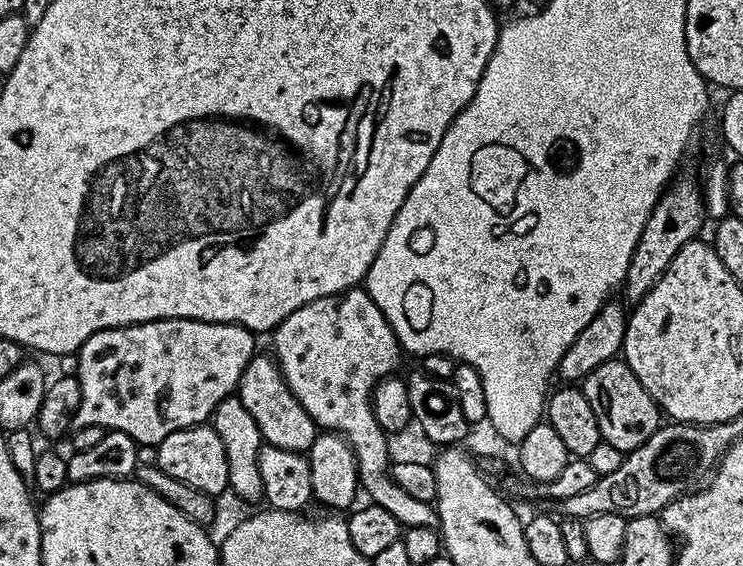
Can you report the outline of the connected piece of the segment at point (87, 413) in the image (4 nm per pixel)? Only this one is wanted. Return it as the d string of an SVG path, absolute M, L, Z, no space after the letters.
M151 320L126 328L107 328L94 334L81 346L80 405L72 419L76 430L111 430L130 434L137 445L155 446L179 428L194 428L211 421L218 402L240 387L246 366L257 355L257 337L240 324L216 324L205 320Z

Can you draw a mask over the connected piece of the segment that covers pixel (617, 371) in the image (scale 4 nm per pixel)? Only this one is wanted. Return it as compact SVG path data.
M617 358L602 362L598 370L584 377L582 387L586 402L594 409L594 418L598 418L600 439L605 445L617 448L620 454L627 454L642 446L662 426L662 413L656 399L638 382L634 370Z

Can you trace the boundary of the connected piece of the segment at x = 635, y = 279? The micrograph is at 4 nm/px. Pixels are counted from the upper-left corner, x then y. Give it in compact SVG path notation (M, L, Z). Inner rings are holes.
M681 175L673 179L665 189L654 210L647 219L646 226L636 243L635 252L631 256L631 265L627 268L627 278L622 286L625 301L632 306L640 304L642 298L649 293L658 282L658 278L669 268L673 256L689 241L697 239L706 217L706 198L700 183L690 176Z

